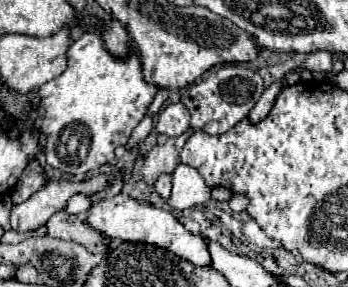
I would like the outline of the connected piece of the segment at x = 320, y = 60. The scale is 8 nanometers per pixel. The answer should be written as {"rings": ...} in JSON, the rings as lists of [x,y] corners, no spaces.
{"rings":[[[318,50],[318,52],[312,52],[298,70],[326,72],[326,70],[330,70],[330,68],[332,68],[332,52],[328,52],[328,50]]]}

